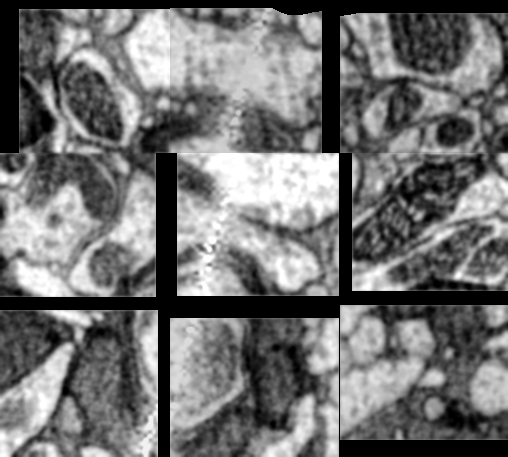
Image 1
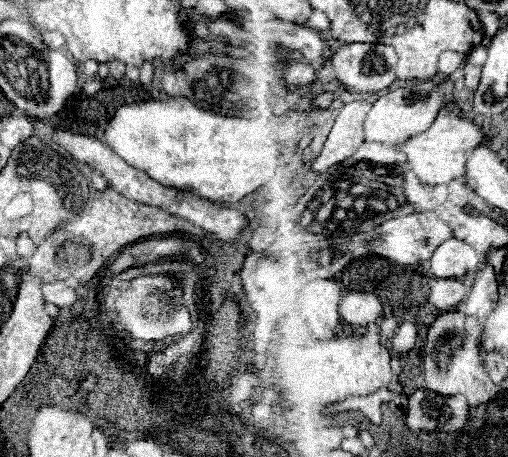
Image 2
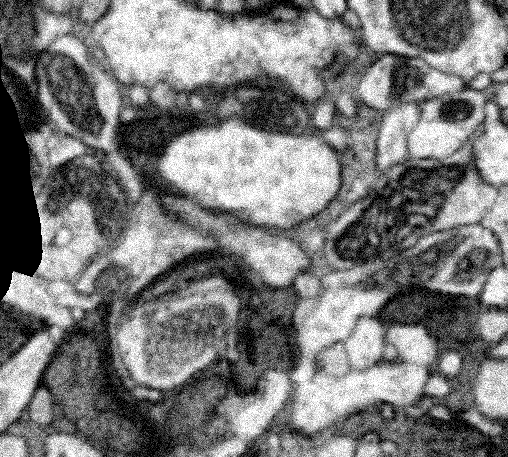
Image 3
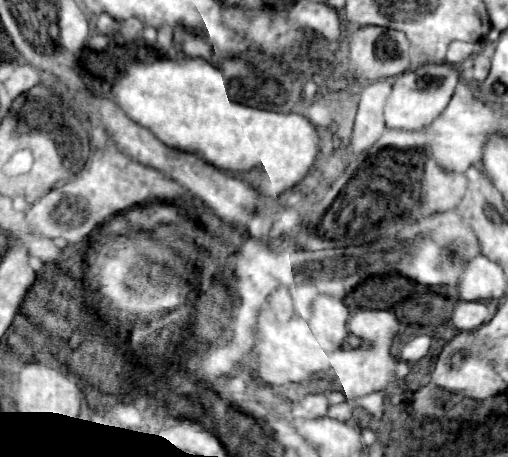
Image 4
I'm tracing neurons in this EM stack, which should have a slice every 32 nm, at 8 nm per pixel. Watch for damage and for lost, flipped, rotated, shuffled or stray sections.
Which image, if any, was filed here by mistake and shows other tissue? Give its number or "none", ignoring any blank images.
none

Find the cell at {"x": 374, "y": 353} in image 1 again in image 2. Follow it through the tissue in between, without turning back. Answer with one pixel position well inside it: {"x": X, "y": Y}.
{"x": 318, "y": 303}

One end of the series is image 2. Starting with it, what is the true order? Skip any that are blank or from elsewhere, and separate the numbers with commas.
2, 4, 3, 1

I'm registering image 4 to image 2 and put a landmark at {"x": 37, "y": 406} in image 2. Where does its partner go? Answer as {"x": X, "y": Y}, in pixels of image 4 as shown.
{"x": 22, "y": 361}

